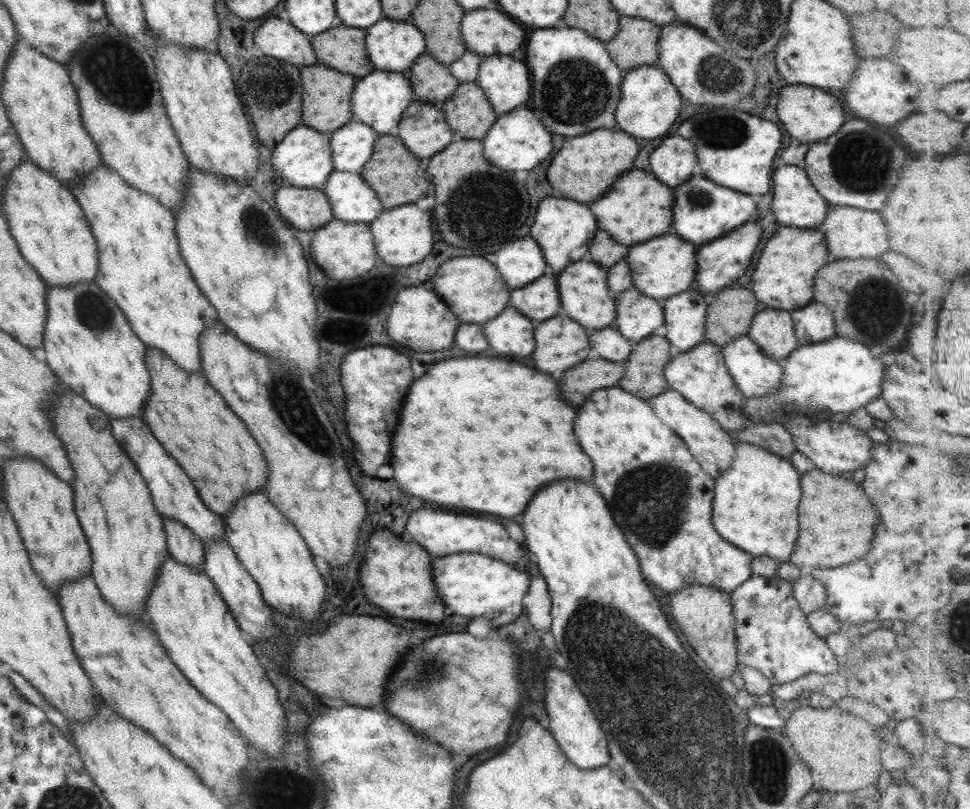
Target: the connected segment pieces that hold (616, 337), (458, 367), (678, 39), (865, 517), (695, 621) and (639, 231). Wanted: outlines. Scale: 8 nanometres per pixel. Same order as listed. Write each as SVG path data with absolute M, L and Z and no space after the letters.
M613 326L599 329L595 334L589 332L588 338L593 354L607 362L623 363L631 352L632 343Z
M451 358L433 364L421 378L415 378L407 394L403 396L403 404L399 408L399 422L393 430L391 436L391 460L389 466L393 468L393 480L395 484L409 496L415 496L425 502L441 504L441 506L459 506L459 508L469 508L477 512L487 512L487 514L497 514L503 518L511 518L523 510L527 504L527 498L535 494L535 488L555 480L555 478L583 478L589 480L591 476L591 462L589 458L581 452L577 446L577 440L573 436L573 418L575 418L575 408L571 410L563 400L557 396L557 386L549 376L537 374L531 368L519 366L515 362L505 362L505 360L493 360L493 358Z
M677 20L671 21L667 25L663 25L657 39L657 66L663 69L663 72L669 78L669 82L676 88L682 100L687 100L691 104L711 104L711 106L728 106L732 107L743 96L747 97L751 94L753 84L755 84L755 76L753 76L753 68L747 64L747 59L739 58L728 50L723 50L710 38L707 38L697 28L691 26L683 26Z
M811 469L799 476L801 500L797 504L797 540L787 562L802 570L830 569L848 562L855 562L867 552L871 540L871 526L875 512L863 496L860 483L840 476L823 474Z
M694 584L670 594L671 620L683 632L687 644L693 648L717 680L729 678L736 670L736 640L730 595L709 586Z
M629 170L619 176L619 184L615 182L613 188L591 204L591 212L595 216L597 228L607 230L611 238L623 246L633 246L653 236L665 234L671 228L671 190L659 184L651 174L641 170Z

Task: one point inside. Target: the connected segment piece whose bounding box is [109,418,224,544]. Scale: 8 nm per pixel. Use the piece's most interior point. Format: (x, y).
(172, 495)

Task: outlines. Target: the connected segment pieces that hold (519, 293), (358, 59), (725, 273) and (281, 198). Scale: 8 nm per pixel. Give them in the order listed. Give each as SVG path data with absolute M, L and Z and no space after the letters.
M554 275L539 276L521 288L510 290L508 305L535 323L559 314L561 308Z
M341 24L309 37L316 60L327 68L352 77L367 76L374 71L363 46L364 38L363 29L353 29Z
M743 224L737 230L728 232L724 237L714 239L705 246L698 246L695 254L695 274L691 289L699 295L707 295L721 291L729 282L739 278L751 262L753 248L759 240L759 226L757 224Z
M279 188L274 198L277 213L290 228L310 234L332 219L332 210L321 189Z

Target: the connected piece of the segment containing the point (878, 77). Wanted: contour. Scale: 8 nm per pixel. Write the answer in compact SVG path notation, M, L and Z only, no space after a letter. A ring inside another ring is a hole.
M869 58L863 60L857 70L855 70L855 78L849 82L847 92L845 92L845 104L847 108L857 114L859 118L869 118L877 124L885 124L891 126L895 122L899 122L901 118L905 118L915 110L915 98L917 98L917 88L911 86L903 72L901 66L885 60L885 58ZM909 96L911 96L911 106L909 106Z

